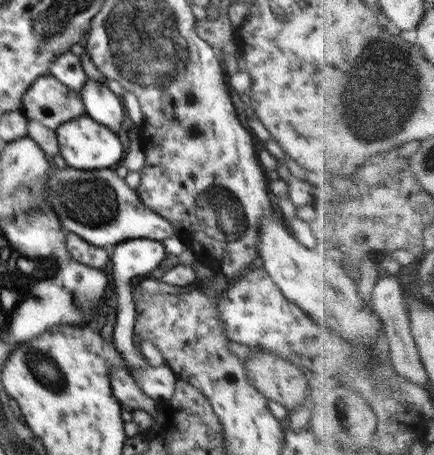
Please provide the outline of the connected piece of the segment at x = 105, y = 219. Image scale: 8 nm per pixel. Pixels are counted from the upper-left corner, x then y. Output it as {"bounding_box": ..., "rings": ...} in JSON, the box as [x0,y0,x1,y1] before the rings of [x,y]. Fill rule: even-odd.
{"bounding_box":[47,168,174,248],"rings":[[[51,168],[47,174],[47,200],[56,210],[64,231],[74,232],[82,240],[99,247],[110,248],[119,242],[148,238],[164,241],[174,237],[174,225],[161,214],[150,210],[132,190],[125,179],[120,179],[114,168],[76,170]]]}

